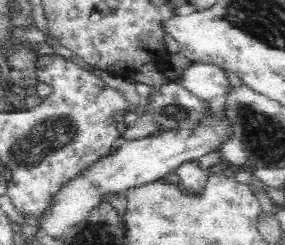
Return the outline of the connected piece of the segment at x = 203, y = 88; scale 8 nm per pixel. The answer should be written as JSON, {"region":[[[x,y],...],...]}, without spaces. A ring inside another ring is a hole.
{"region":[[[209,64],[191,65],[183,72],[180,81],[202,101],[213,100],[217,96],[229,97],[234,88],[227,78],[227,71]]]}

